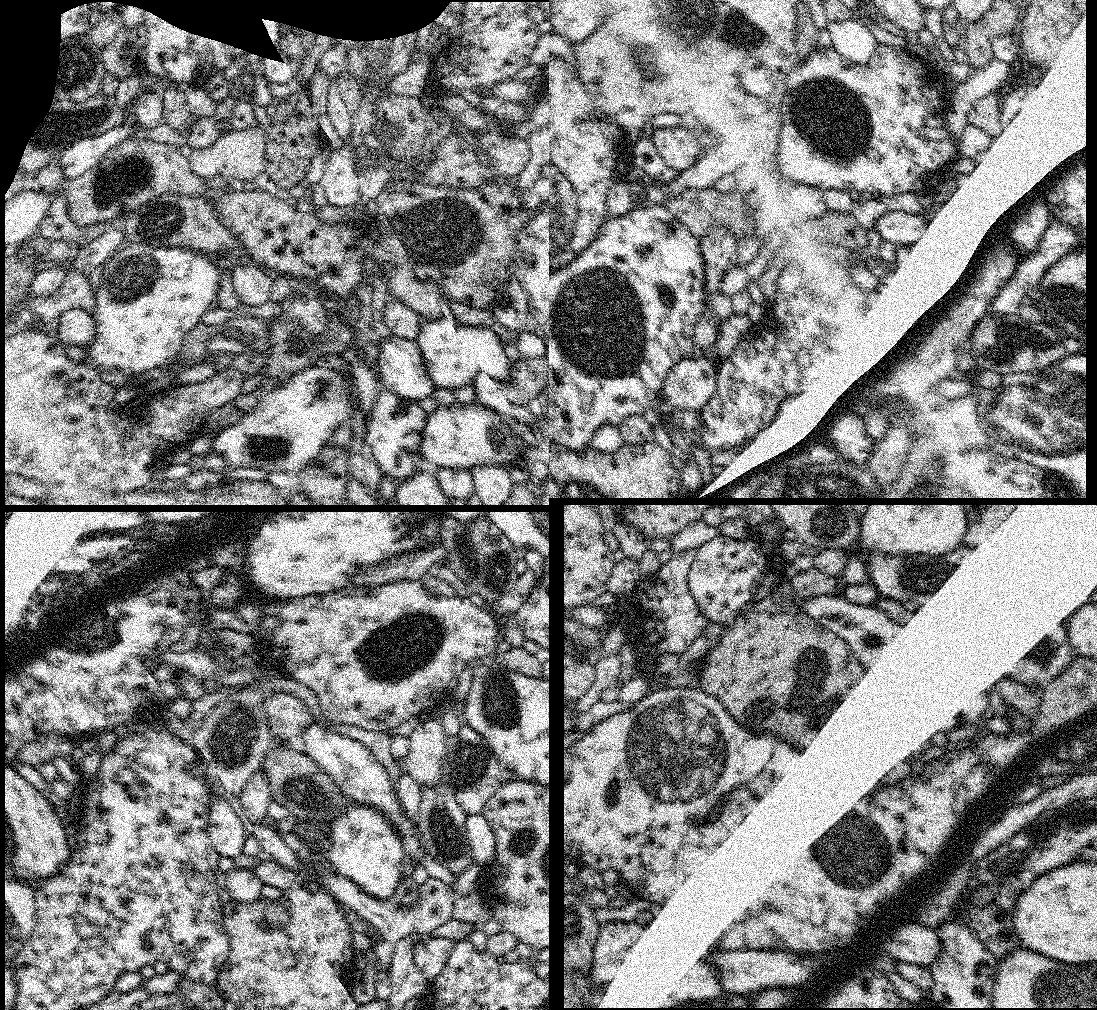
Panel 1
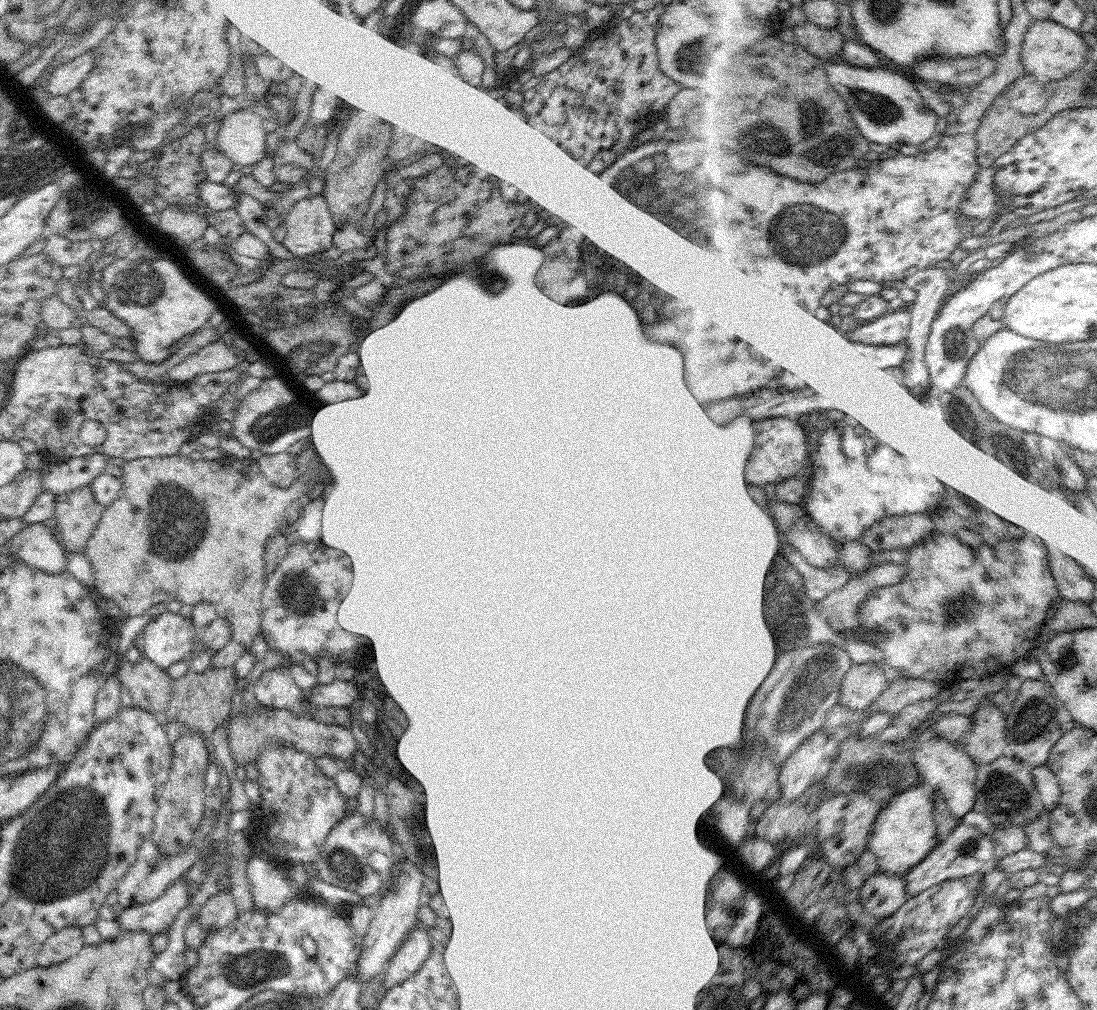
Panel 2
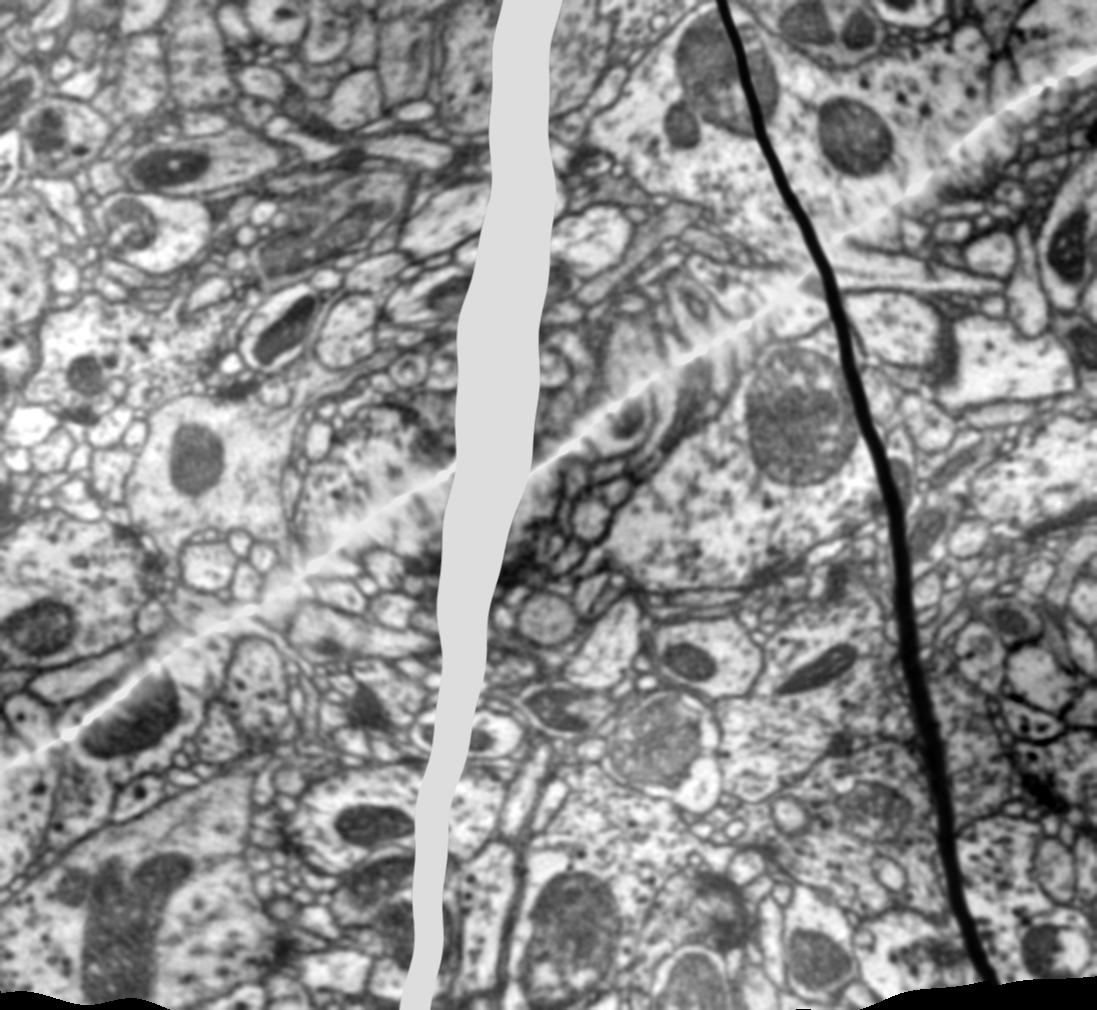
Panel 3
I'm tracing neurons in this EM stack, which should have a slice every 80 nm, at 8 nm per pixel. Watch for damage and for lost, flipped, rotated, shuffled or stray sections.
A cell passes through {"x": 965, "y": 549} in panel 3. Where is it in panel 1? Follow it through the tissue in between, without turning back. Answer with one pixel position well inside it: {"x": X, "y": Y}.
{"x": 286, "y": 714}

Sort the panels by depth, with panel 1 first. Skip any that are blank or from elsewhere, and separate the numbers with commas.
1, 2, 3

